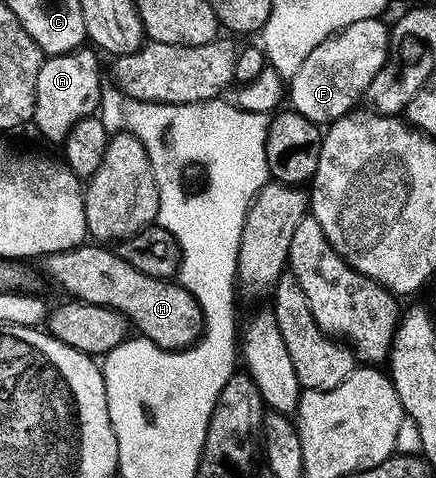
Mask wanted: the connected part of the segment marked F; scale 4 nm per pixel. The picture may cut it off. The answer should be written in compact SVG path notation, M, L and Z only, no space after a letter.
M370 17L364 21L354 21L344 29L320 42L308 58L304 59L295 76L288 80L288 104L291 109L310 119L319 126L329 126L335 120L347 115L359 99L365 97L367 88L384 66L390 53L390 29L387 21L379 17Z

